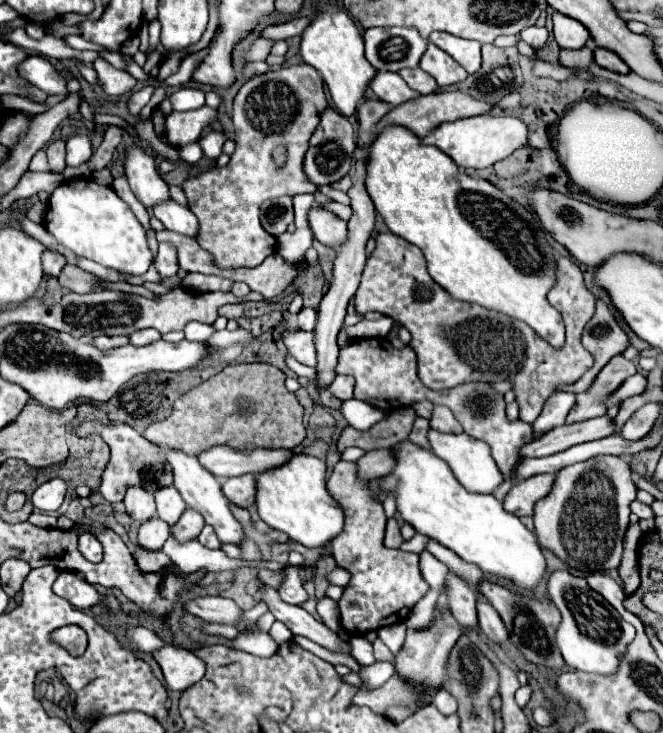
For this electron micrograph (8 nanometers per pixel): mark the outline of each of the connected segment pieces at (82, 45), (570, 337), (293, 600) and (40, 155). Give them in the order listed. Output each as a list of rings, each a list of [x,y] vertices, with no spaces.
[[[65,36],[63,40],[65,40],[65,44],[67,44],[67,46],[75,48],[75,50],[103,50],[101,46],[97,46],[97,44],[91,44],[91,42],[83,40],[81,36]]]
[[[391,232],[379,234],[375,238],[375,250],[367,258],[365,270],[361,284],[355,294],[355,310],[357,314],[367,314],[367,312],[381,312],[395,322],[401,322],[409,332],[411,332],[411,342],[409,348],[415,350],[417,354],[417,366],[419,366],[419,378],[431,388],[431,390],[447,390],[461,386],[465,382],[493,382],[493,374],[501,374],[505,380],[513,384],[515,400],[519,404],[519,418],[523,422],[535,422],[539,416],[543,402],[555,392],[557,384],[571,384],[579,380],[591,366],[593,366],[593,356],[581,346],[581,332],[583,326],[589,322],[589,318],[595,312],[595,296],[585,288],[583,274],[579,266],[567,258],[567,256],[557,256],[557,274],[559,280],[551,288],[547,300],[557,308],[563,316],[565,328],[567,328],[567,340],[565,346],[555,350],[547,342],[543,342],[525,322],[513,320],[509,316],[503,316],[499,312],[485,310],[477,304],[467,304],[451,298],[439,284],[433,282],[433,278],[427,272],[427,264],[423,258],[423,252],[409,244],[407,240],[401,240],[399,236],[393,236]]]
[[[287,568],[287,578],[279,588],[279,596],[289,604],[303,604],[307,600],[307,592],[297,574],[297,568]]]
[[[39,150],[31,164],[29,164],[29,170],[39,170],[39,172],[49,172],[49,166],[47,166],[47,158],[45,158],[45,150]]]

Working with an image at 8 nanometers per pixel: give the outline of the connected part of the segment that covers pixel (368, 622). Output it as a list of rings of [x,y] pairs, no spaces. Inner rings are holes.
[[[339,460],[327,480],[333,498],[345,508],[345,528],[331,542],[331,554],[341,568],[351,572],[351,582],[345,586],[339,600],[341,626],[351,634],[367,634],[383,626],[403,622],[411,608],[427,594],[429,584],[421,576],[419,556],[413,552],[393,550],[383,544],[385,512],[371,490],[369,480],[363,480],[357,462]]]

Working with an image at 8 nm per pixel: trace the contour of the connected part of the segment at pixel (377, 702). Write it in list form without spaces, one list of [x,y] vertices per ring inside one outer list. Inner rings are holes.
[[[397,672],[379,688],[375,690],[359,690],[353,698],[353,704],[357,706],[369,706],[373,712],[379,712],[387,716],[387,708],[391,706],[405,706],[417,712],[417,696],[419,692],[413,692],[405,680],[397,680]]]

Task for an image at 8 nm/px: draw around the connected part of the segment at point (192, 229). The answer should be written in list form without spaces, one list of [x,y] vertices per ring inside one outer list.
[[[169,200],[165,204],[155,206],[153,214],[163,222],[163,226],[167,230],[189,236],[189,238],[197,238],[197,232],[199,232],[197,216],[189,208],[179,206],[175,200]]]

